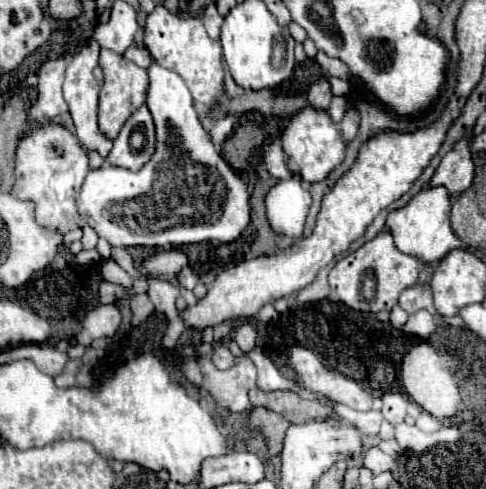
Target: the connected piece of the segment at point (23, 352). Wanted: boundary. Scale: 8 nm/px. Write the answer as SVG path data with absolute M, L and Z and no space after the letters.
M23 345L19 347L19 359L31 359L41 371L45 371L51 377L61 375L63 367L71 361L67 353L61 353L55 347L47 345Z

